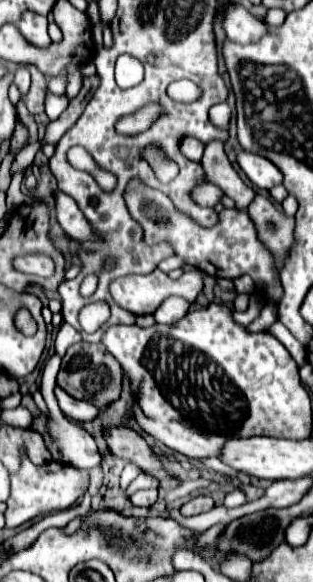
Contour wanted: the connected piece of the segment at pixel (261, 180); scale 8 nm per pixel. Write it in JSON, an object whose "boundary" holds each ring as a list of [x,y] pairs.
{"boundary":[[[242,151],[238,155],[238,163],[240,163],[242,171],[248,175],[248,179],[260,189],[272,189],[274,185],[282,183],[280,169],[262,155]]]}

